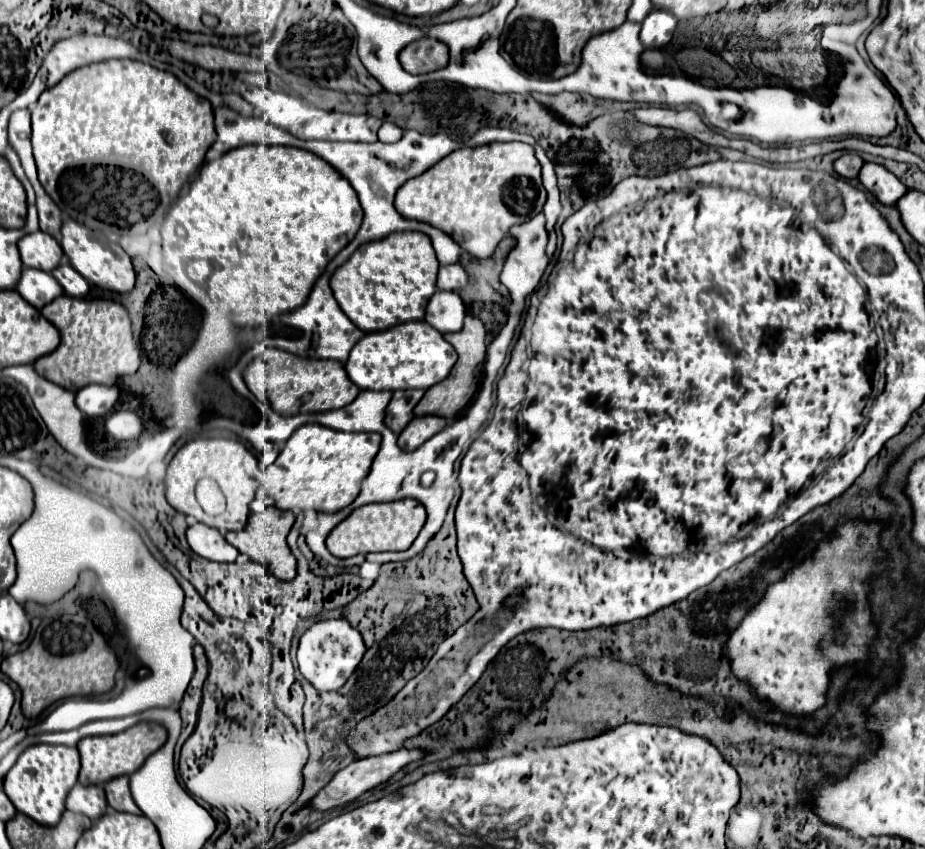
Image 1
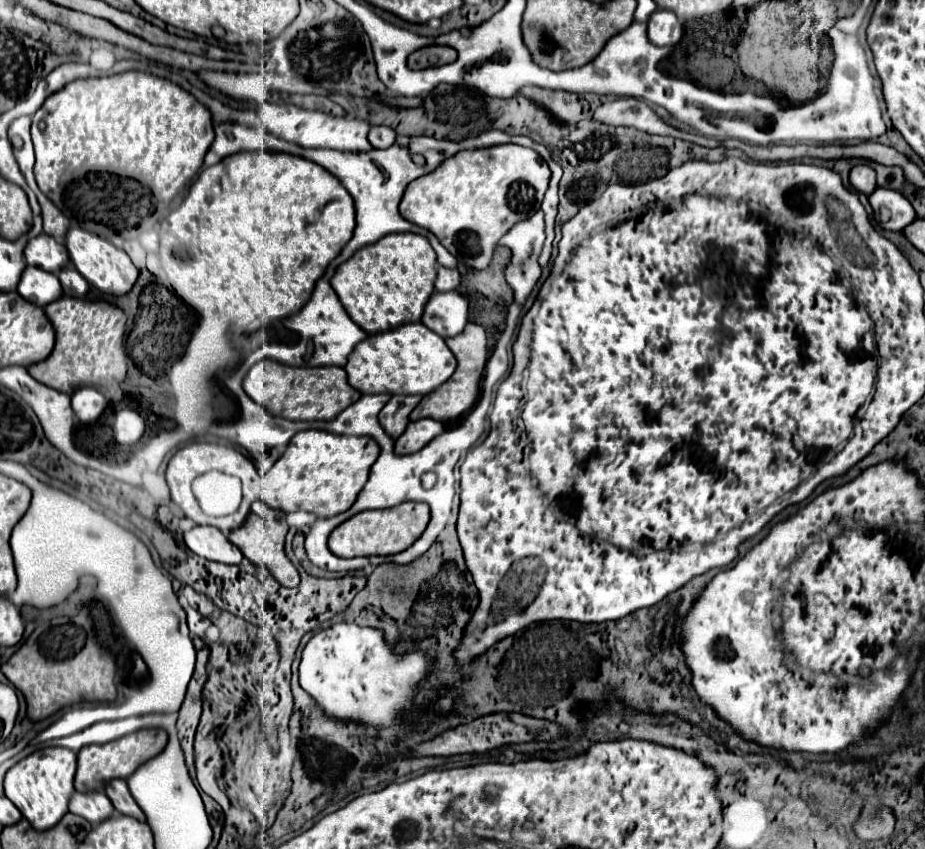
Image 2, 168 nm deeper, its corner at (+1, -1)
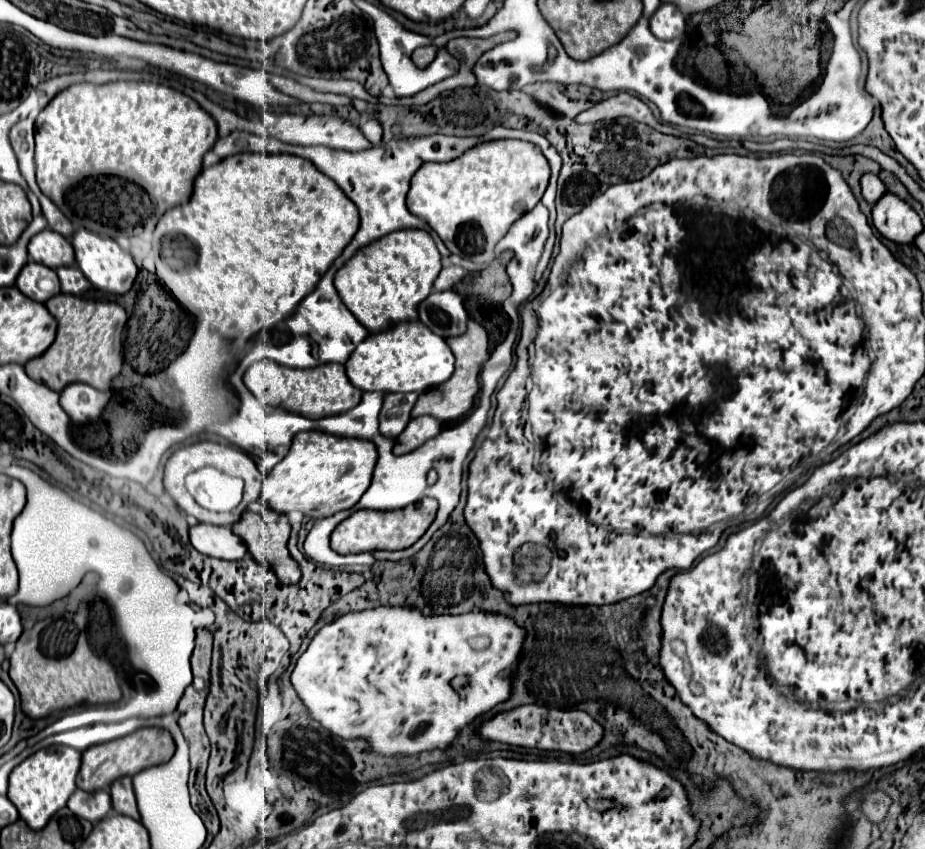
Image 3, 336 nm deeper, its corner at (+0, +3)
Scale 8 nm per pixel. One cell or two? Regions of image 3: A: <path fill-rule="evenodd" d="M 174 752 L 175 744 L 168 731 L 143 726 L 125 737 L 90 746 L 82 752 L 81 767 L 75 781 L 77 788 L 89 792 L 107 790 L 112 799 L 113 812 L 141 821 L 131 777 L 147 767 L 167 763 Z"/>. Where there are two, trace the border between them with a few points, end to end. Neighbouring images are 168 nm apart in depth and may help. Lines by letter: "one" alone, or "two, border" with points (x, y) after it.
A: two, border (131, 776), (119, 776), (108, 787), (108, 790)

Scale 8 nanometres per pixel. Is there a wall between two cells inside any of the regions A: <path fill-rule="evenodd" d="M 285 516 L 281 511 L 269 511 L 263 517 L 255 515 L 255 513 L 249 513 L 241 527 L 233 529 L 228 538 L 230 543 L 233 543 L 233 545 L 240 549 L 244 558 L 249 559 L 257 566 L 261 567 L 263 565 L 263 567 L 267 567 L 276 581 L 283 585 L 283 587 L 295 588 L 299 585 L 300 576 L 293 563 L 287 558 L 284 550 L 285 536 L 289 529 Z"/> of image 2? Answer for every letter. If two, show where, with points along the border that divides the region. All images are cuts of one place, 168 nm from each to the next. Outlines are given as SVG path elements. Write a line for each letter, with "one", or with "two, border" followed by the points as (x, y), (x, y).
A: one

